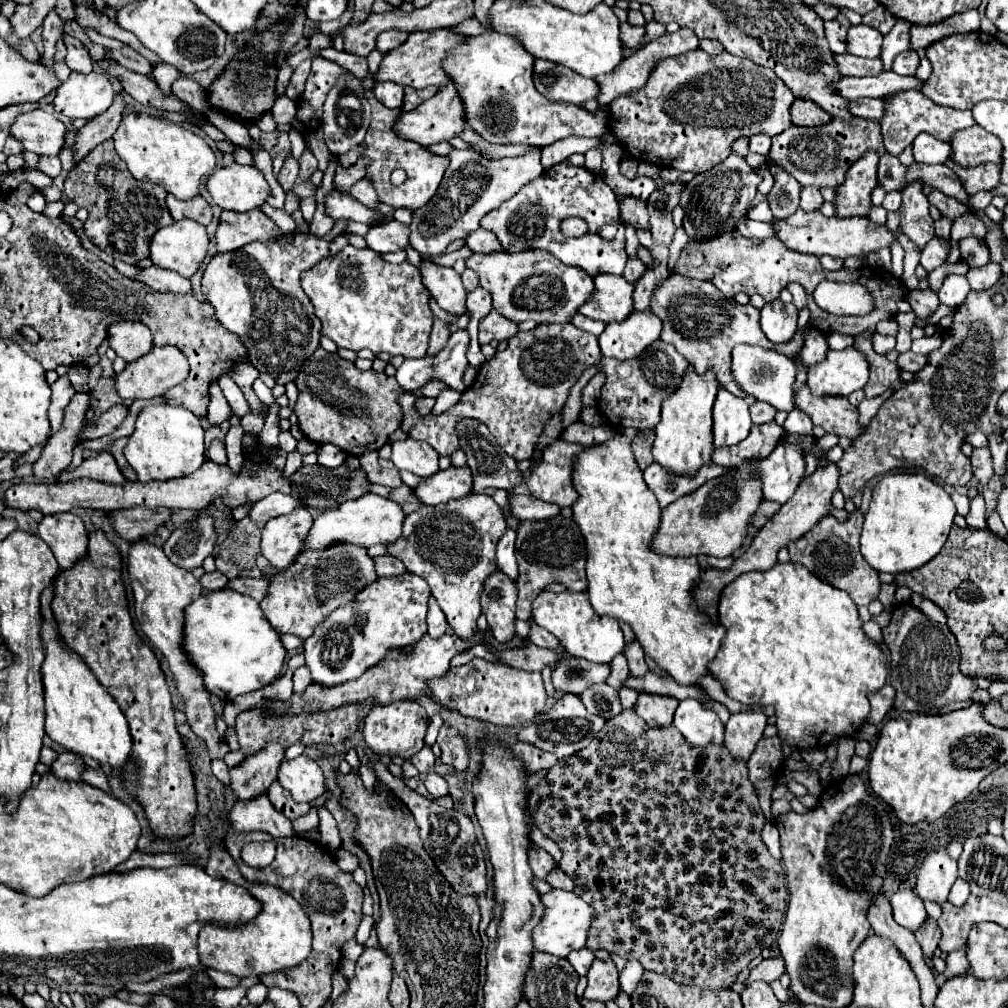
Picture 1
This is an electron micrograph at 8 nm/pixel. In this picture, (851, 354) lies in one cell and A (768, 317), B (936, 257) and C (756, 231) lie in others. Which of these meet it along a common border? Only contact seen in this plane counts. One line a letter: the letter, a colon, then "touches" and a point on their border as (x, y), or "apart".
A: apart
B: apart
C: apart

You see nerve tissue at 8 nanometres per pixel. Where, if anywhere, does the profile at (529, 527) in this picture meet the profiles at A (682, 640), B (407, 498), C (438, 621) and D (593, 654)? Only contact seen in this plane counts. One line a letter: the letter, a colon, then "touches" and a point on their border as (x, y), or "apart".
A: touches (584, 549)
B: apart
C: apart
D: touches (532, 602)

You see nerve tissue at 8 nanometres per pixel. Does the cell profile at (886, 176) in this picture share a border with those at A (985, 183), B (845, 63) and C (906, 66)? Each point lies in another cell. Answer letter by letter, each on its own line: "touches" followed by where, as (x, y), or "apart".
A: apart
B: apart
C: apart

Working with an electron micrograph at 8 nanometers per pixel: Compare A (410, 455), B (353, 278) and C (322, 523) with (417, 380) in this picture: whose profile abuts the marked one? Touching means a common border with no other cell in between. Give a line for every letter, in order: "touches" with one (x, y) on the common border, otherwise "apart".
A: apart
B: touches (416, 358)
C: apart

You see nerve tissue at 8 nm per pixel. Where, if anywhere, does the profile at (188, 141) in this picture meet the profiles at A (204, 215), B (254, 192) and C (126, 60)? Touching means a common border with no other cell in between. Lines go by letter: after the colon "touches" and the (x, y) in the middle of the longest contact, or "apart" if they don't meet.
A: touches (182, 199)
B: touches (211, 173)
C: apart

